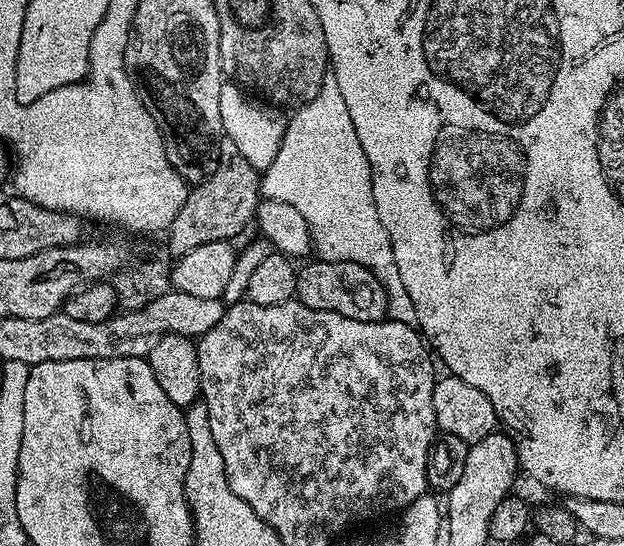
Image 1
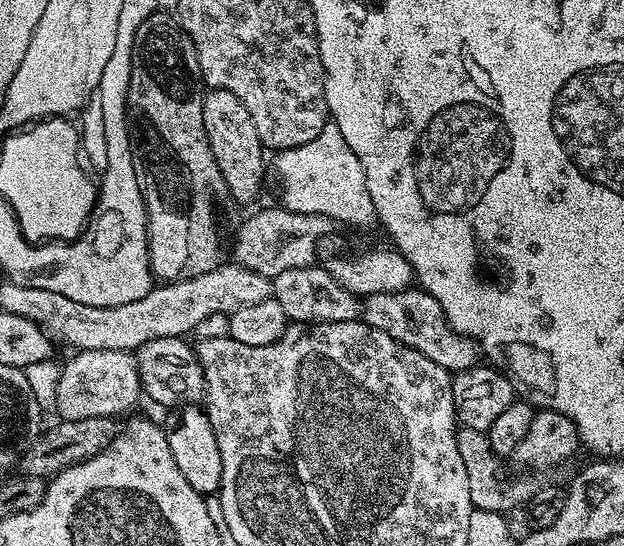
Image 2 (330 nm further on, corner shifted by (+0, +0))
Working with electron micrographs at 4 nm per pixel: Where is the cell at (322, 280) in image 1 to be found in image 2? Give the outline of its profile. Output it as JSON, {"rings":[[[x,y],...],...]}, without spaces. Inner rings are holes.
{"rings":[[[419,286],[363,297],[362,319],[371,328],[382,330],[382,334],[390,334],[397,344],[405,344],[410,350],[418,350],[418,354],[426,354],[430,362],[438,362],[438,366],[450,373],[465,372],[481,363],[480,345],[469,336],[455,332],[442,314],[442,306],[438,306],[436,299]]]}

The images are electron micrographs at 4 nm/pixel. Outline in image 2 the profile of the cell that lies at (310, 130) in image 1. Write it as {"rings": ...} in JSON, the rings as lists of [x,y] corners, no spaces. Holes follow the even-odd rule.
{"rings":[[[329,122],[314,142],[285,148],[275,156],[280,192],[284,195],[283,207],[298,214],[325,216],[337,225],[349,224],[352,228],[368,228],[377,223],[374,202],[370,202],[370,190],[366,190],[366,174],[362,174],[362,162],[346,146],[346,138],[342,138],[342,130],[336,124]]]}

